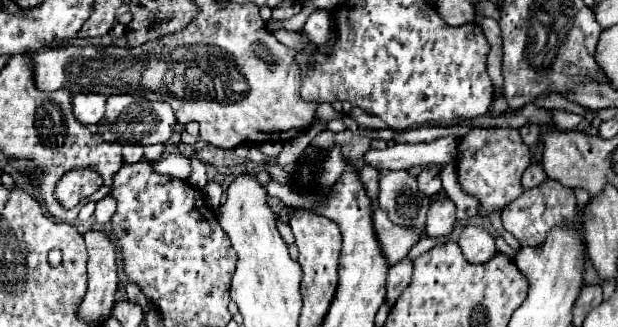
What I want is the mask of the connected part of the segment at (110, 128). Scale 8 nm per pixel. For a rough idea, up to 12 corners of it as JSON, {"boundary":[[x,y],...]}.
{"boundary":[[111,95],[97,125],[121,145],[165,143],[177,123],[167,103]]}

